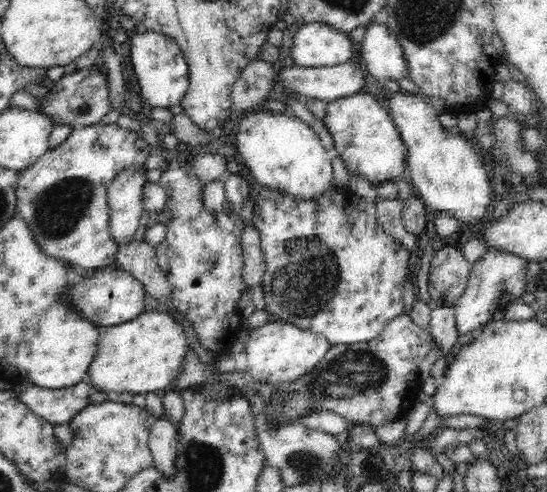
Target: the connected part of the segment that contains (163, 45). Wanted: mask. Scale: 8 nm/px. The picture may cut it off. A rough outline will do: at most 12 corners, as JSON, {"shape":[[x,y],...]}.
{"shape":[[131,37],[130,57],[151,107],[179,104],[189,87],[178,43]]}

